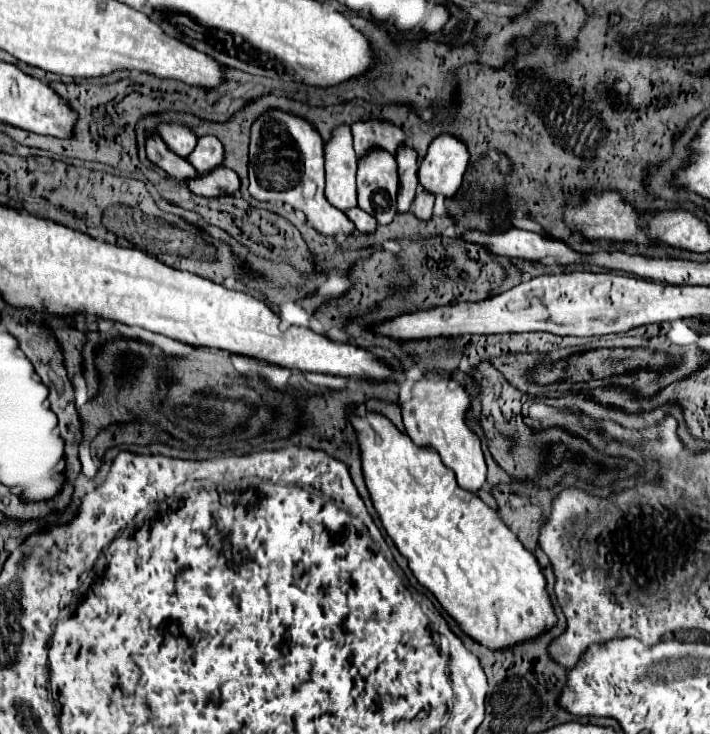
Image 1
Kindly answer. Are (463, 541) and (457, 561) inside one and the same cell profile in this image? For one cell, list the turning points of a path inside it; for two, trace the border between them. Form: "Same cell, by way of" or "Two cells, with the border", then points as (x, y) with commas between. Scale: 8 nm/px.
Same cell, by way of (454, 561)

